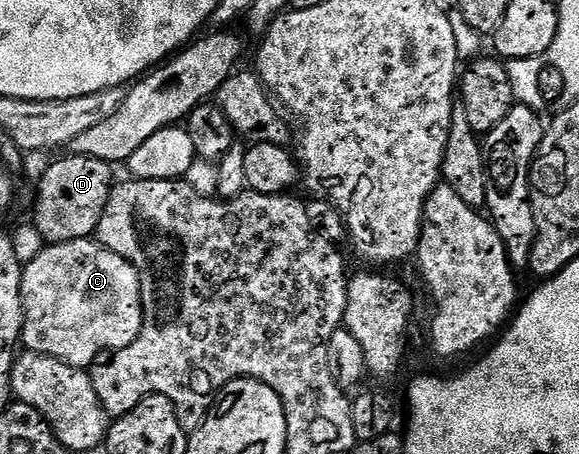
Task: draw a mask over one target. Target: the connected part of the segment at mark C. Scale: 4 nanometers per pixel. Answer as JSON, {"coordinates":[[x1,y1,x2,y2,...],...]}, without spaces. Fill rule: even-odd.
{"coordinates":[[95,238,47,244,43,247,37,258,33,258,24,267,21,298,22,347,28,352,57,358,74,368,90,369,102,357,99,356,102,352,114,354,120,348,129,346,141,334,143,303,139,271,125,258,121,258,121,254,113,254,113,250,109,250]]}

